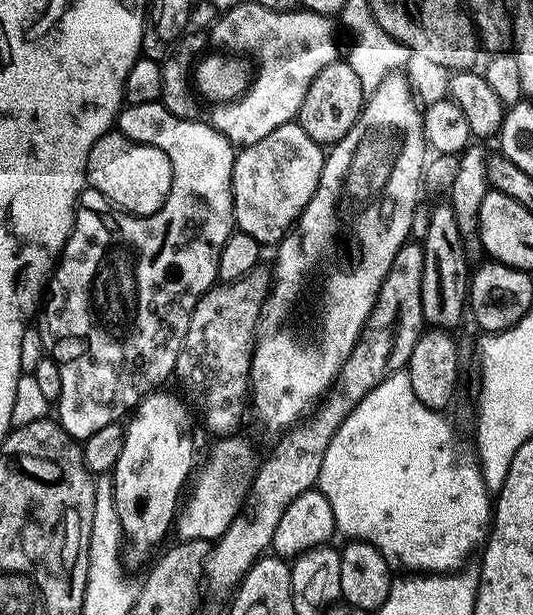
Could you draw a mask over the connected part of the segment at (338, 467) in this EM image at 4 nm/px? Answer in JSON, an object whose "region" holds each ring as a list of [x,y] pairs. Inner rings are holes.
{"region":[[[398,370],[392,376],[388,376],[372,392],[356,404],[356,408],[340,424],[336,436],[328,444],[328,452],[324,452],[324,464],[320,468],[317,489],[332,504],[334,513],[334,525],[337,533],[347,534],[345,537],[350,540],[358,539],[371,542],[384,556],[384,560],[395,571],[406,570],[427,570],[430,574],[442,574],[445,570],[458,570],[470,557],[477,555],[485,547],[486,539],[492,525],[492,491],[486,487],[486,481],[482,475],[482,468],[478,463],[478,455],[466,442],[458,439],[452,423],[446,419],[447,415],[442,412],[435,412],[420,404],[416,400],[416,393],[412,390],[412,383],[406,370]]]}

